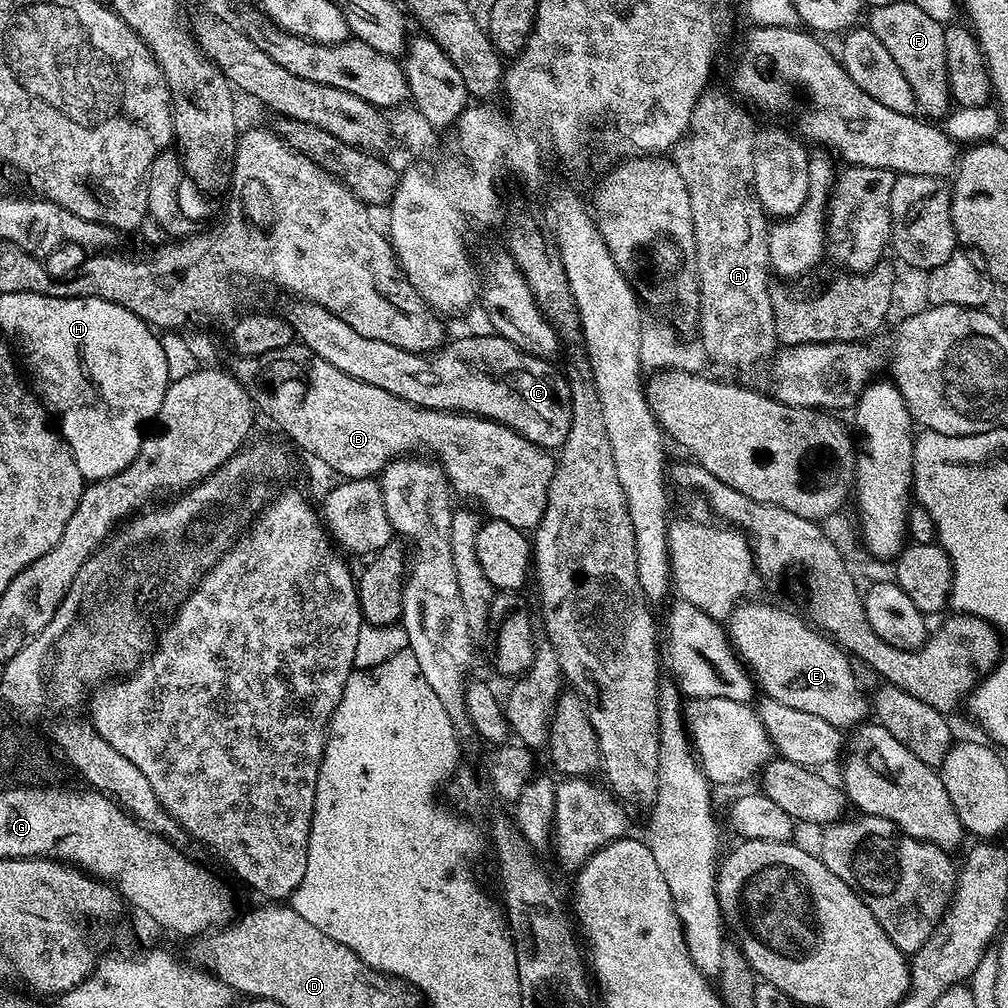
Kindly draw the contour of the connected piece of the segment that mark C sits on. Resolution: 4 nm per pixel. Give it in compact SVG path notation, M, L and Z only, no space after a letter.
M292 302L286 313L286 319L297 334L299 343L304 344L314 354L318 354L318 358L322 358L326 362L330 362L330 366L335 366L337 370L342 370L342 374L350 374L350 378L358 378L358 382L366 382L370 386L378 386L378 390L386 390L390 394L394 394L398 398L402 398L406 402L410 402L419 408L438 408L446 410L450 404L468 404L469 408L480 408L480 416L485 412L496 412L496 416L504 416L504 396L508 396L508 400L512 400L512 428L516 429L520 435L528 432L526 439L529 436L536 436L536 441L544 440L541 448L545 450L559 449L563 436L567 434L568 427L572 421L570 415L570 401L572 392L568 389L568 381L565 380L565 373L555 363L543 360L537 356L531 356L528 352L523 352L518 346L514 346L514 342L510 342L506 338L495 334L487 334L488 336L460 336L457 340L449 339L447 343L436 349L431 354L423 352L411 352L410 350L402 350L398 346L390 346L390 342L378 342L378 338L365 338L363 334L358 334L358 330L354 330L354 326L346 326L346 322L342 322L342 318L336 317L330 311L324 309L320 305L311 304L309 302Z

